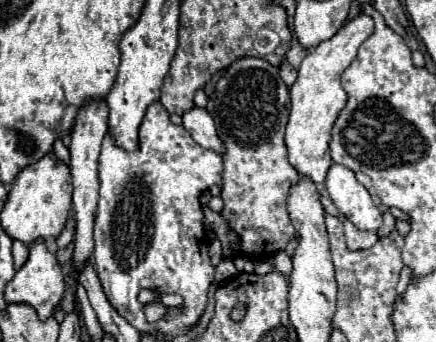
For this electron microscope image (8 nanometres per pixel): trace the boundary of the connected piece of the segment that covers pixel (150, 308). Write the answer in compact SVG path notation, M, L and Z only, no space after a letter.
M159 300L145 304L145 316L147 316L147 322L163 320L163 318L167 318L167 314L169 314L169 308L167 308L163 302L159 302Z

